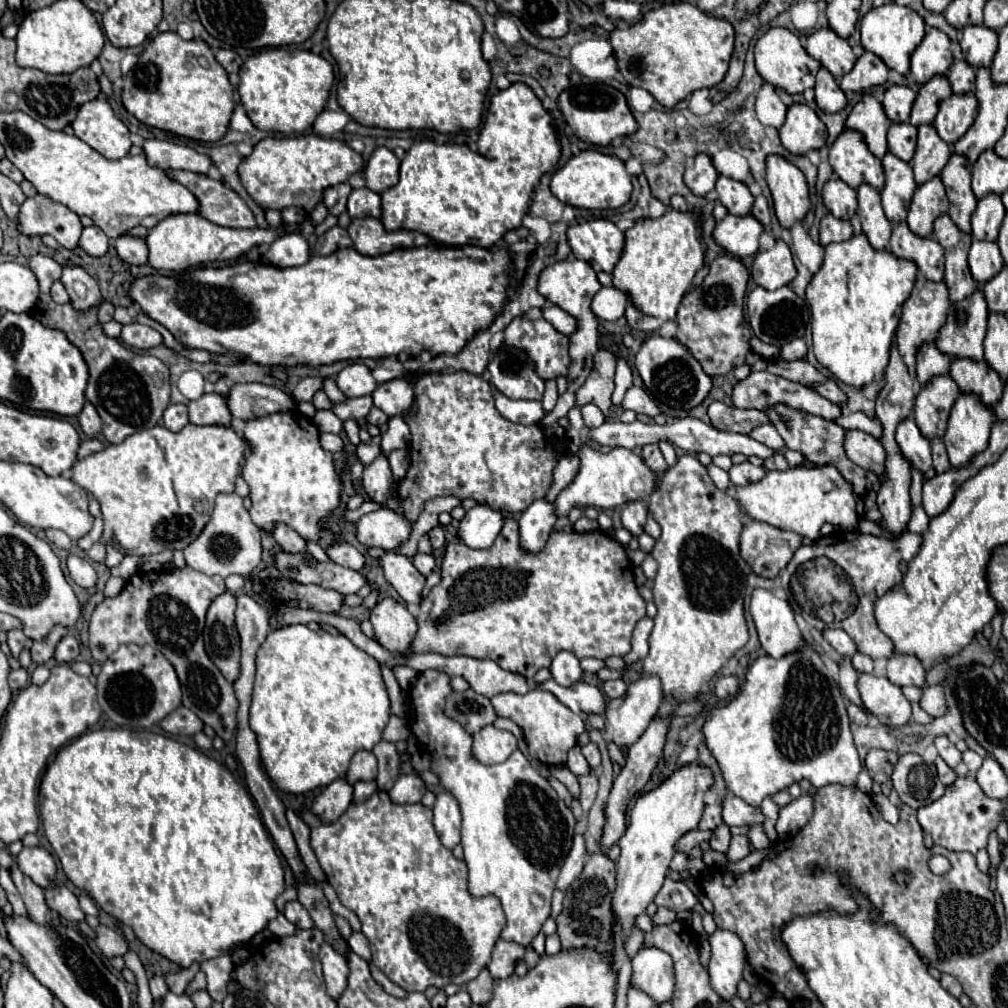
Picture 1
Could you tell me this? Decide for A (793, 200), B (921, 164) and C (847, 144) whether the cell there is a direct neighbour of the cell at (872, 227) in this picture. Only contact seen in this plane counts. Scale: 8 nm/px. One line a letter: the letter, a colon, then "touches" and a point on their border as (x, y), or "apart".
A: apart
B: apart
C: touches (870, 185)

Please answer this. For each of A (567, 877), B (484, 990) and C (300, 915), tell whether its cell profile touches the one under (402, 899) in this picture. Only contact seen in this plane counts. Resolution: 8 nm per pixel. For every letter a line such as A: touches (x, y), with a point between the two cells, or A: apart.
A: apart
B: touches (476, 976)
C: apart

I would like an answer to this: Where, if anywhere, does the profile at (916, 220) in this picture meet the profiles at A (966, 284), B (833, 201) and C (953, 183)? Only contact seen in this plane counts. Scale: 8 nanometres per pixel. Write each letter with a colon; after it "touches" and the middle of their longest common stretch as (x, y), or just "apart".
A: touches (934, 222)
B: apart
C: touches (945, 192)

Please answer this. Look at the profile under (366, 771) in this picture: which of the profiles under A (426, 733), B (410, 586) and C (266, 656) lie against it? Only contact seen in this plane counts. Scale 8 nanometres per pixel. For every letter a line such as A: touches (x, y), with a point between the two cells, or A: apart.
A: apart
B: apart
C: touches (351, 759)

